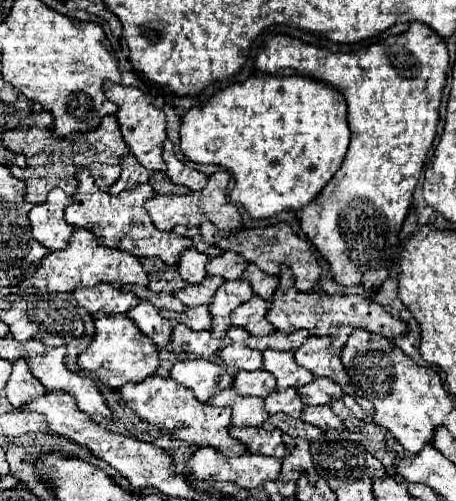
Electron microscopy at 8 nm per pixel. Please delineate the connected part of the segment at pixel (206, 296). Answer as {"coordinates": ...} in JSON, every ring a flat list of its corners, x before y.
{"coordinates":[[207,277,205,283,199,285,187,285,185,289,181,289,175,297,185,303,187,307,195,307,195,305,209,305,213,301,215,291,225,283,225,279,221,277]]}

